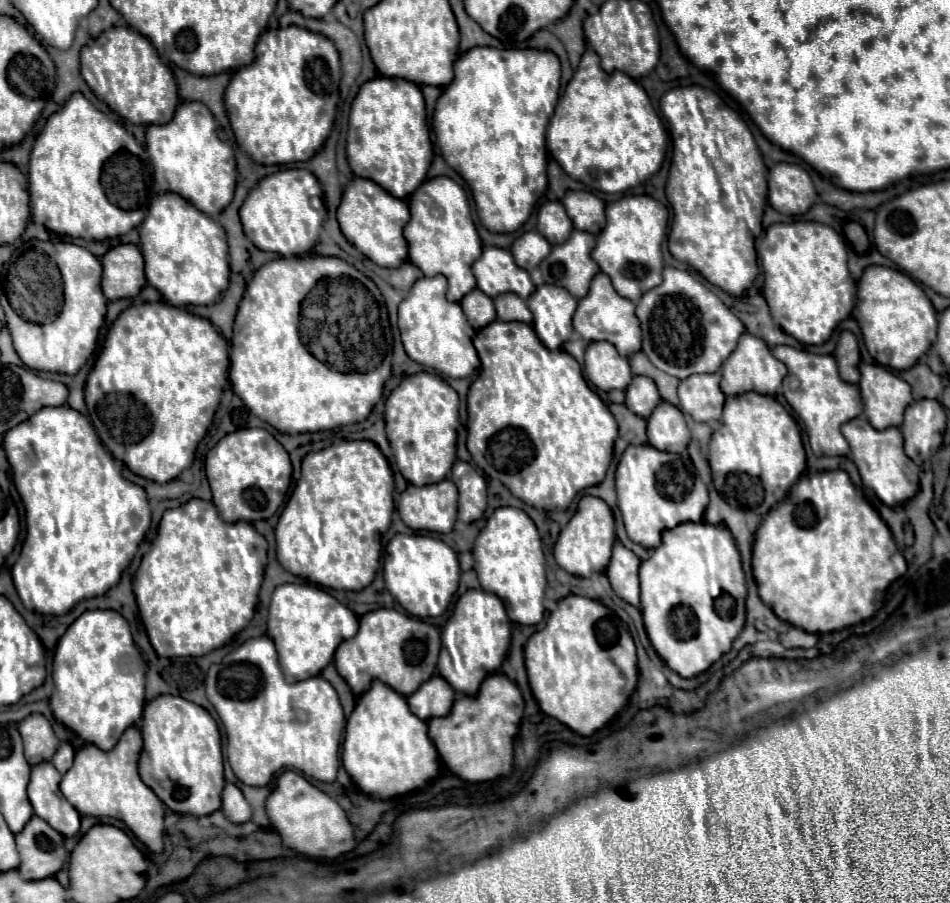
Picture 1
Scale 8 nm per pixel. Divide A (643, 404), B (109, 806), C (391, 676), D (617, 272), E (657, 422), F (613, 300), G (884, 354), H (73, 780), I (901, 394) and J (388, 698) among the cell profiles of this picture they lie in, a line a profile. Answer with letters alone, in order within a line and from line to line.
A
B H
C
D
E
F
G
I
J

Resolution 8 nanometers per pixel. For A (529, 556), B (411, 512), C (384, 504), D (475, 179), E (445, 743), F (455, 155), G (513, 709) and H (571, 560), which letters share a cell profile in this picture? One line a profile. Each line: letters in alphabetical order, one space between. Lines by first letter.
A
B
C
D F
E G
H

